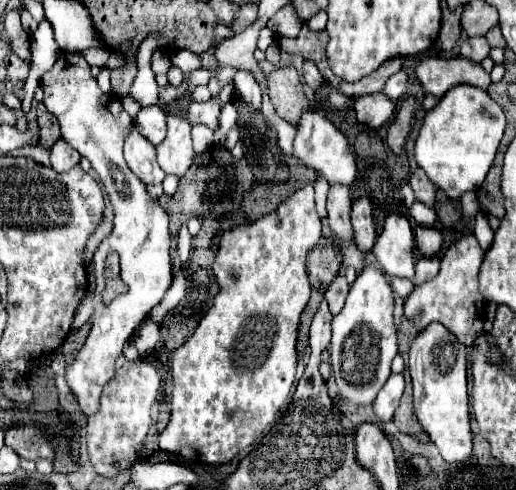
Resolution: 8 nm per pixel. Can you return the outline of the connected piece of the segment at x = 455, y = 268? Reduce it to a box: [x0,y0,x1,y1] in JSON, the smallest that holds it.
[405,234,485,346]

